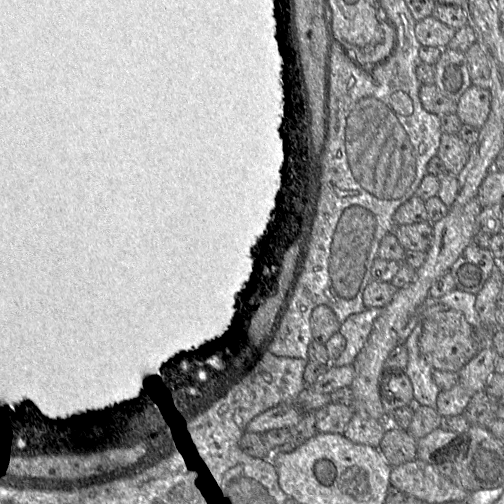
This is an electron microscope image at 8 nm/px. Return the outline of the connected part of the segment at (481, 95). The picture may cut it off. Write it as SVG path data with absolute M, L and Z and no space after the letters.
M471 85L457 101L457 115L463 124L481 129L491 109L490 89Z

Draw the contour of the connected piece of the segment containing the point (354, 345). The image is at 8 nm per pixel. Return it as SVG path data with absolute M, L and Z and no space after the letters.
M366 308L363 312L351 314L341 323L339 332L346 340L346 347L340 356L330 365L352 365L355 357L364 347L372 330L373 322L382 308Z

